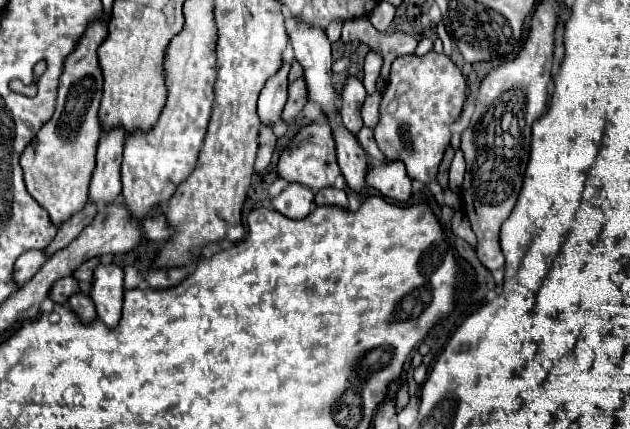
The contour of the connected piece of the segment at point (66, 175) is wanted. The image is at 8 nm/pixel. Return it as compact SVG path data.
M104 17L94 19L94 23L90 23L86 27L82 39L78 39L76 49L66 57L64 69L60 75L60 85L58 85L56 111L54 111L52 119L40 127L36 141L28 143L28 147L24 149L24 153L20 157L28 193L48 211L48 215L56 227L62 225L64 221L68 221L72 215L76 215L76 211L80 211L88 201L88 185L92 179L92 171L96 167L96 143L100 141L100 135L102 135L102 129L98 123L98 107L100 107L100 97L102 97L102 71L98 65L96 51L108 37L108 21L110 19L104 19Z

